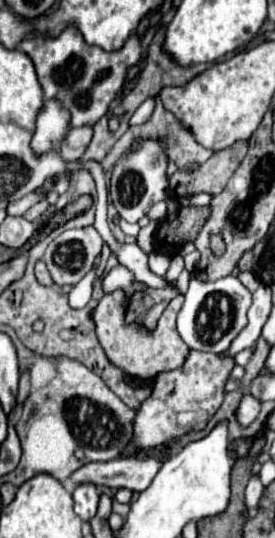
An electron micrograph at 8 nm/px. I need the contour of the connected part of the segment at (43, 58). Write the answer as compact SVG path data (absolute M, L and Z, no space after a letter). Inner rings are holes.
M66 28L54 40L46 36L24 40L18 44L18 48L32 58L44 98L56 98L70 112L70 128L94 126L108 112L112 100L124 84L126 70L136 64L142 54L140 38L136 34L130 36L130 40L120 50L104 52L98 46L86 44L76 28Z

